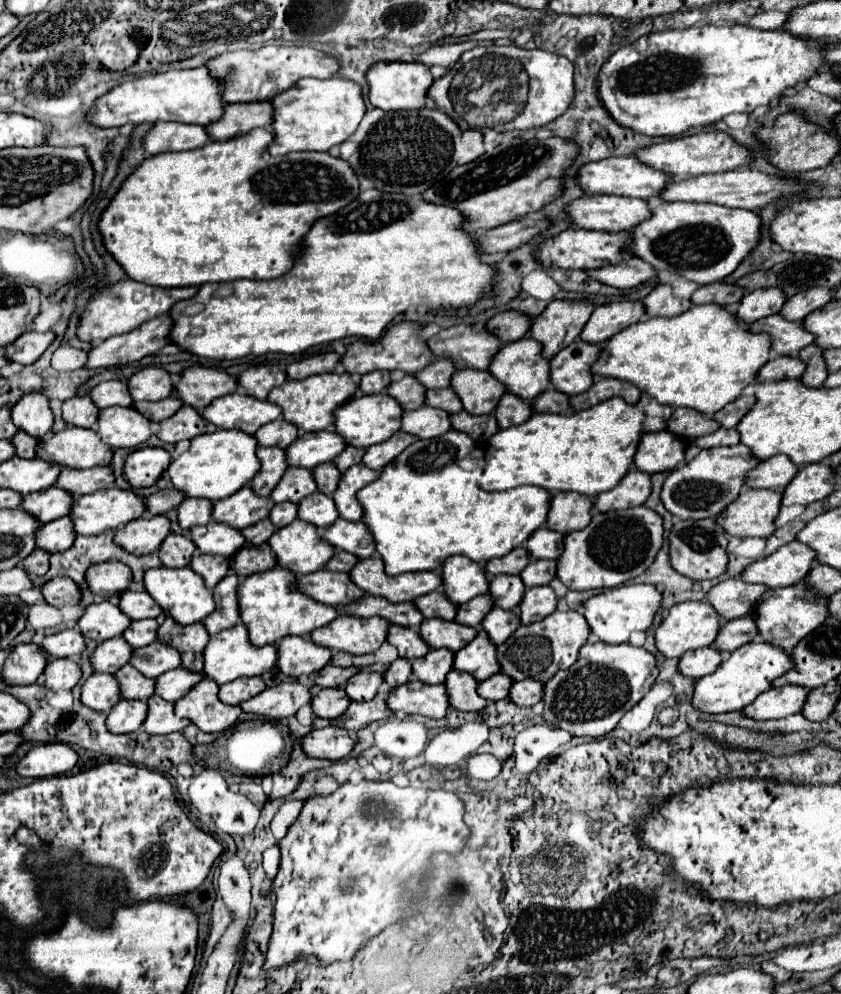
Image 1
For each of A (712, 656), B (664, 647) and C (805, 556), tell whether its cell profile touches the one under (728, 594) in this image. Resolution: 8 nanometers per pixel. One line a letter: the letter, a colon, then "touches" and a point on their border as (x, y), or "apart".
A: apart
B: touches (715, 610)
C: touches (754, 582)

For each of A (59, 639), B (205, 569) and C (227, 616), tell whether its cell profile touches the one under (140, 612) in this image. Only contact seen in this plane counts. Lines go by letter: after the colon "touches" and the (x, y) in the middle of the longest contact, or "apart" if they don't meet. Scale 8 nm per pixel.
A: apart
B: apart
C: apart

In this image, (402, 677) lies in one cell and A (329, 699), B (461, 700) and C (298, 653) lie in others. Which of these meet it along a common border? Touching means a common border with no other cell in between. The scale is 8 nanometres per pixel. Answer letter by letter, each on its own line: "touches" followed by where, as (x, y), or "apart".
A: apart
B: apart
C: apart

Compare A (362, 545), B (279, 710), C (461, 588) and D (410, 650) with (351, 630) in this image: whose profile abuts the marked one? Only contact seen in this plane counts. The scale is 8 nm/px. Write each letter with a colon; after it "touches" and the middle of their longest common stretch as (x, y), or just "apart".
A: apart
B: apart
C: apart
D: touches (387, 632)

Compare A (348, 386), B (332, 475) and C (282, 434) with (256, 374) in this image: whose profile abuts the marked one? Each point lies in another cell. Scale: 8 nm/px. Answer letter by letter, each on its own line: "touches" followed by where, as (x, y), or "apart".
A: touches (275, 388)
B: apart
C: apart

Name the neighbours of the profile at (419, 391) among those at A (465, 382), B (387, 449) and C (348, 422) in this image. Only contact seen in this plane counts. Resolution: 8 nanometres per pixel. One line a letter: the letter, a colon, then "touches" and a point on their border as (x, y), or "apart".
A: apart
B: apart
C: touches (396, 399)

